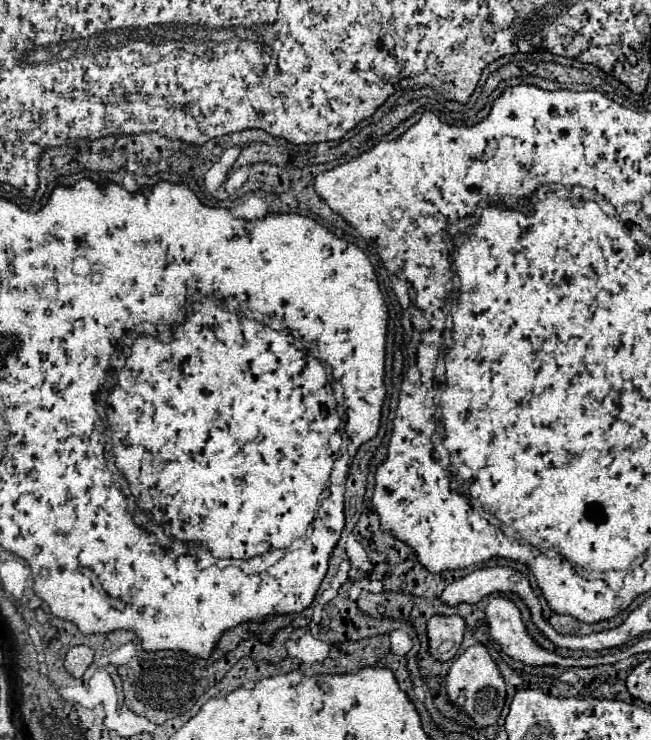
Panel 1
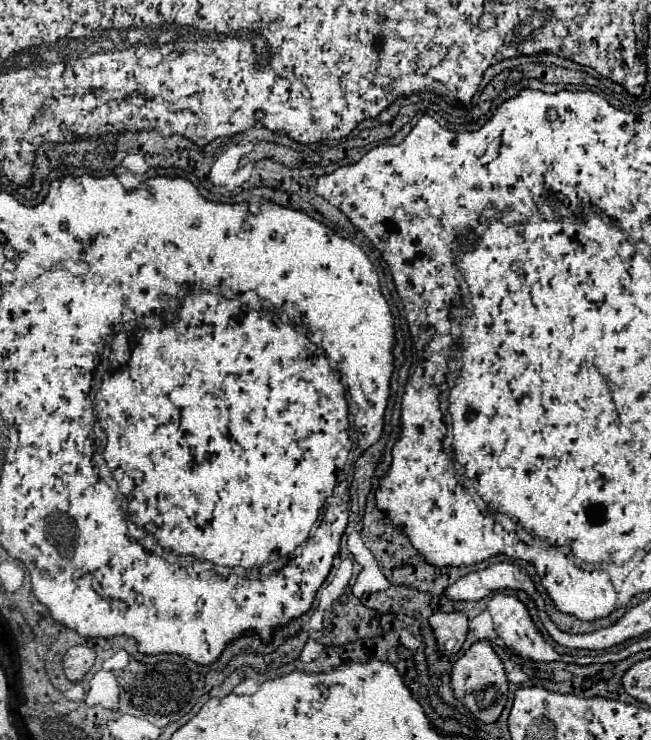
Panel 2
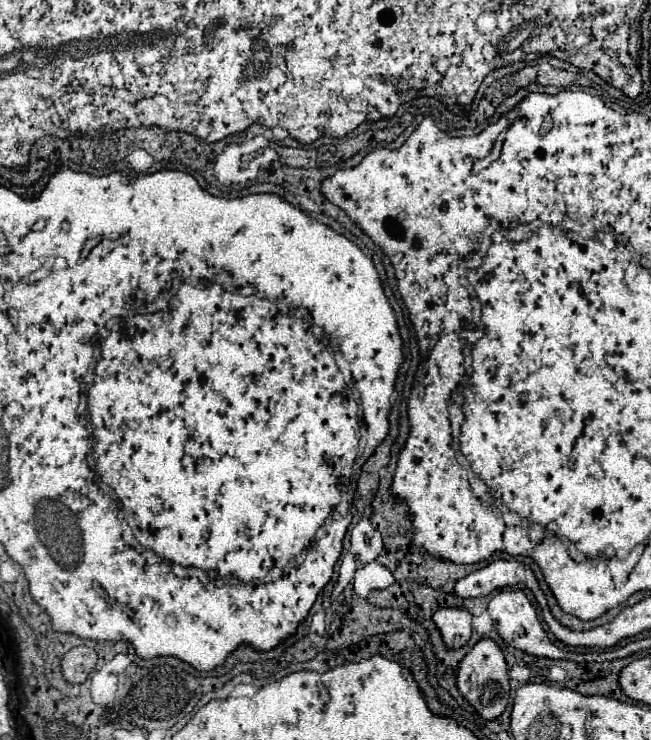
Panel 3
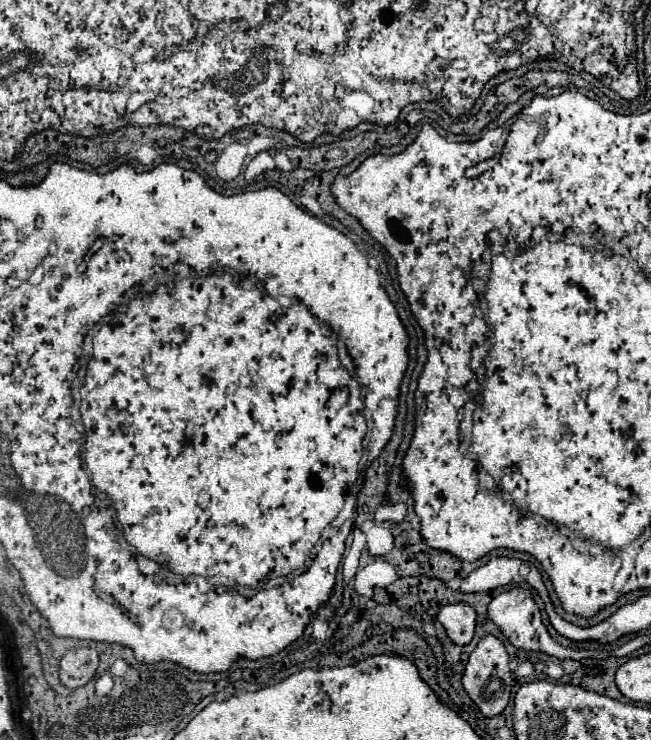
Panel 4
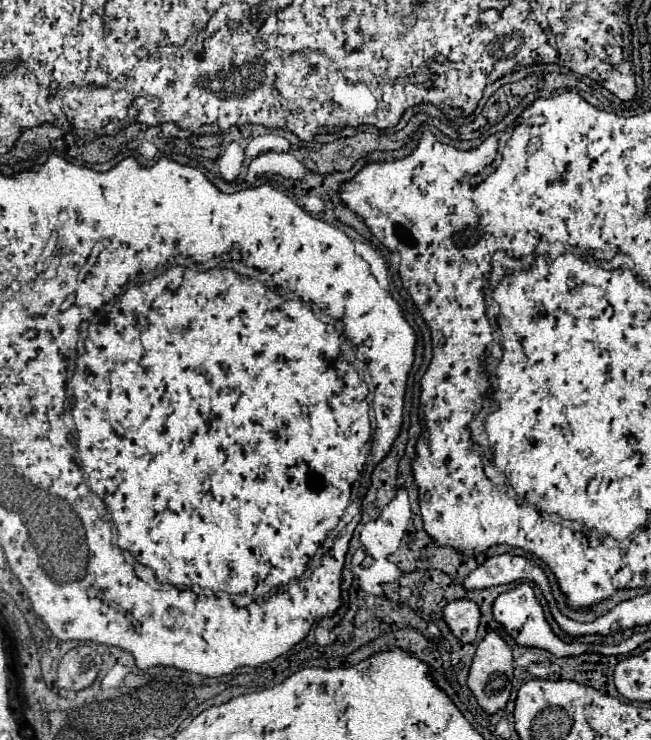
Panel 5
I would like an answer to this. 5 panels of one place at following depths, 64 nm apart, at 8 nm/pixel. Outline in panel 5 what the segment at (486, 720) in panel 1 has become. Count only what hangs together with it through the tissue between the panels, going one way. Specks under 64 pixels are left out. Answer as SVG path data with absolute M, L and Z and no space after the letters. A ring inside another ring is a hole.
M488 632L486 638L478 644L466 684L486 714L496 714L498 710L502 710L506 706L506 702L510 698L510 690L512 690L512 672L514 672L512 662L514 662L514 658L512 658L510 646L502 640L500 634Z

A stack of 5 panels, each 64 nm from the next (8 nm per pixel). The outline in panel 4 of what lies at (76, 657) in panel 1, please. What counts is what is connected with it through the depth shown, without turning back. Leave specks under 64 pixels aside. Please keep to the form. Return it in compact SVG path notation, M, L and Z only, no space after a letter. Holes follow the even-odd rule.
M72 648L60 660L60 680L64 686L76 690L94 678L98 668L98 652L94 648Z

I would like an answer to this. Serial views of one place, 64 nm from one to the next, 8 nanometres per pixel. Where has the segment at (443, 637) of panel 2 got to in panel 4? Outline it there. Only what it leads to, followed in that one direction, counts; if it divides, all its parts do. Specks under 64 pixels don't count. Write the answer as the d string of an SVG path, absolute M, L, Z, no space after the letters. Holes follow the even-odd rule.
M470 604L442 606L436 618L446 628L446 634L454 644L464 646L472 640L476 628L476 612Z

